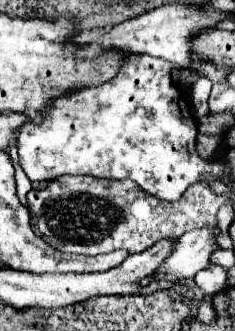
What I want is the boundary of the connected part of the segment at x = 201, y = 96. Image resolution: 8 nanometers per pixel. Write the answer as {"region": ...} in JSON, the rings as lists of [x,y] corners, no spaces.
{"region":[[[200,78],[194,86],[192,86],[192,92],[190,92],[190,102],[194,106],[194,112],[198,118],[210,114],[208,112],[208,96],[210,96],[210,88],[212,88],[212,82],[208,78]]]}

